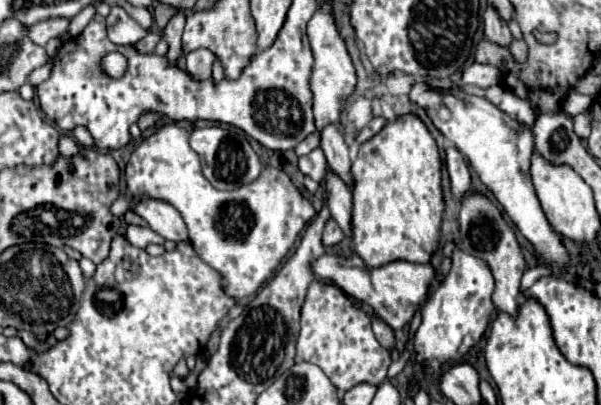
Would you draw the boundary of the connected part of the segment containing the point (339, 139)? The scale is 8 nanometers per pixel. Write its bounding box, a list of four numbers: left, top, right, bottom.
[319,124,353,186]

